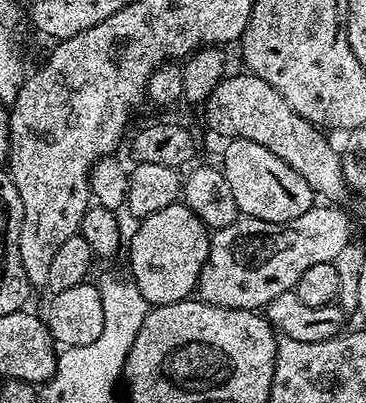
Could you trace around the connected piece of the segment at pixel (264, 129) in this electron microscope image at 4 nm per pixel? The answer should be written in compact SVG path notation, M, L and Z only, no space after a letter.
M248 73L240 74L230 74L222 79L215 93L211 93L203 105L210 129L222 135L225 141L246 139L255 141L255 145L263 145L263 149L271 149L275 157L287 161L287 165L291 165L291 169L311 185L314 196L321 198L322 195L325 201L341 201L337 199L347 195L341 153L325 140L326 132L299 117L299 113L295 113L295 109L291 109L291 105L287 105L271 85L267 85L267 81Z

